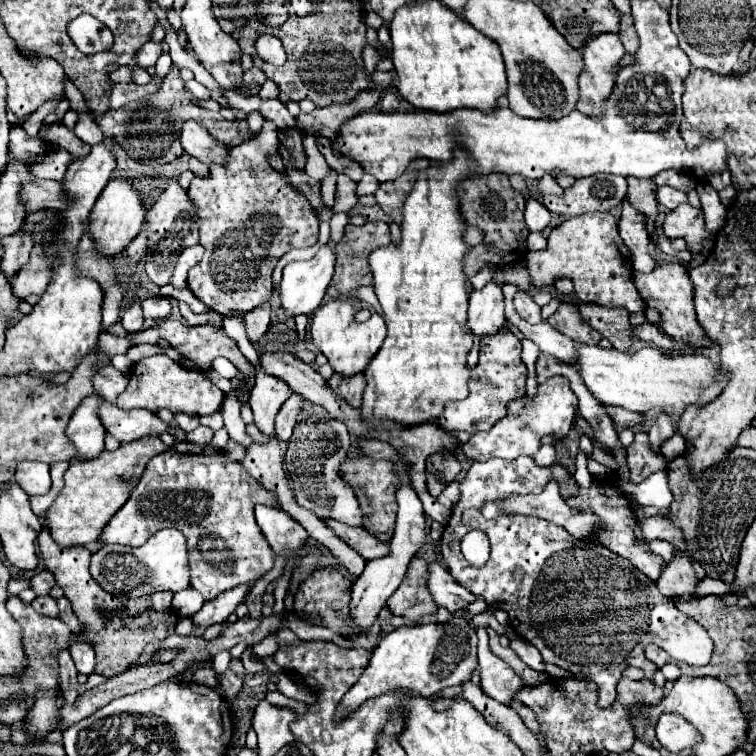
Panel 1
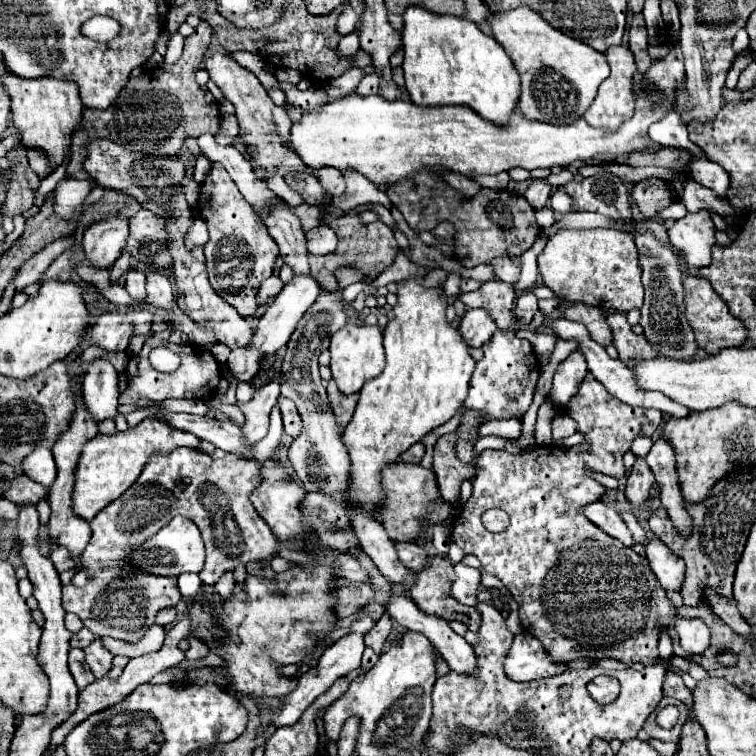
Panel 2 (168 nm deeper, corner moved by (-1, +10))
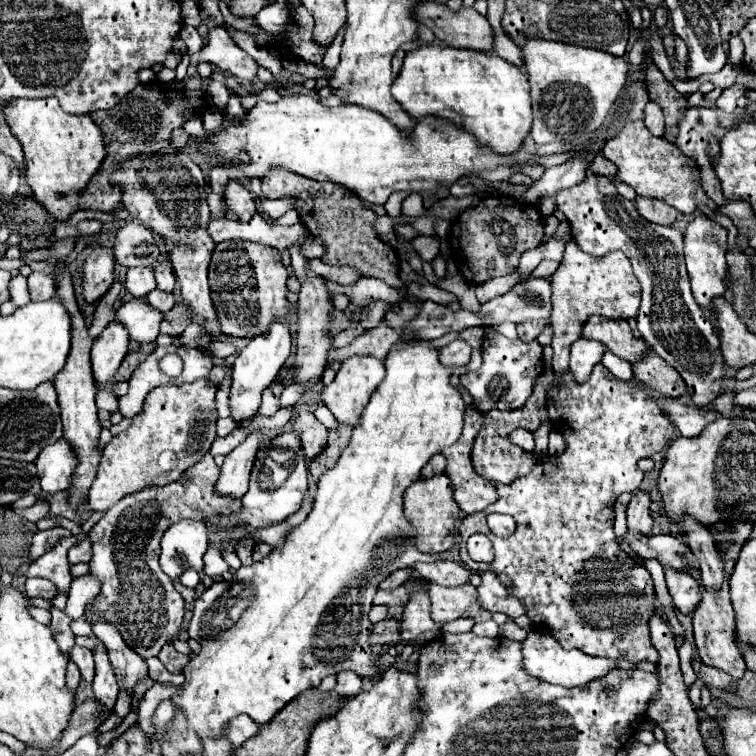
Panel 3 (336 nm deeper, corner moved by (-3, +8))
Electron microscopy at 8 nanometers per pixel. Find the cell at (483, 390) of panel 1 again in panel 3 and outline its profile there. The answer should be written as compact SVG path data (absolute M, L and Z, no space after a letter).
M487 332L485 338L483 338L483 366L475 374L463 374L461 376L461 384L469 390L469 394L473 396L475 406L483 414L489 412L491 408L497 408L497 410L517 410L531 396L533 382L535 382L535 378L541 372L543 372L543 348L541 348L541 344L537 340L527 344L527 342L521 342L521 340L517 340L517 342L509 340L503 334L499 334L499 332Z

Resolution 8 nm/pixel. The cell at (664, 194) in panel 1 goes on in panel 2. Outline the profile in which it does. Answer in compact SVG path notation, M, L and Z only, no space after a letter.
M693 180L683 184L679 200L689 212L697 212L699 208L705 208L705 210L717 212L723 218L729 218L733 214L733 208L731 208L731 204L727 200L719 200L709 188L705 188L705 186L701 186L701 184L693 182Z

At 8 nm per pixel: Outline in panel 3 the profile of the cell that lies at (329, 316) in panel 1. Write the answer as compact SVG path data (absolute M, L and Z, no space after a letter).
M353 356L343 362L341 370L337 372L335 382L331 382L329 386L323 388L321 402L331 410L331 414L335 416L337 422L355 428L355 426L359 426L363 408L367 406L371 394L377 390L377 386L383 382L383 378L385 378L385 364L381 360L377 360L373 356Z

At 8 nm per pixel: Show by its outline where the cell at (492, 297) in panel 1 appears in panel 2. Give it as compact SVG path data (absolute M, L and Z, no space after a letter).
M477 308L465 312L459 330L469 346L483 346L495 334L497 324L487 308Z

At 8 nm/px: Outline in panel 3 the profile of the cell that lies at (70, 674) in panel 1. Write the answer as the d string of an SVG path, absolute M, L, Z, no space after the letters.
M75 646L75 648L71 648L69 658L71 658L77 666L79 666L83 680L93 682L93 678L95 678L95 662L93 662L93 652L91 652L89 648Z

